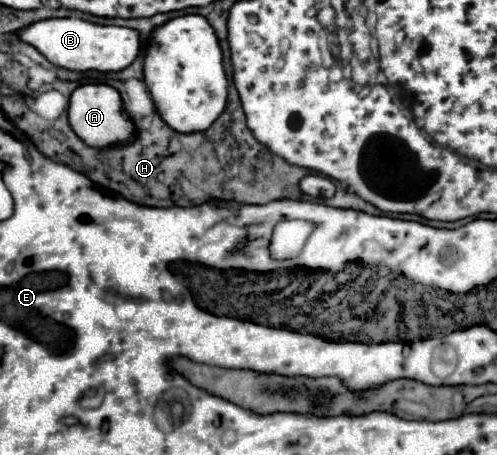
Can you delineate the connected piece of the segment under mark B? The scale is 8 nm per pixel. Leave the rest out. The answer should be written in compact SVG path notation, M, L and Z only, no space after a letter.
M48 18L34 22L26 28L20 28L18 38L30 46L34 46L40 54L46 56L54 66L76 70L76 72L120 72L128 68L140 54L140 32L124 26L110 24L94 24L80 18Z

